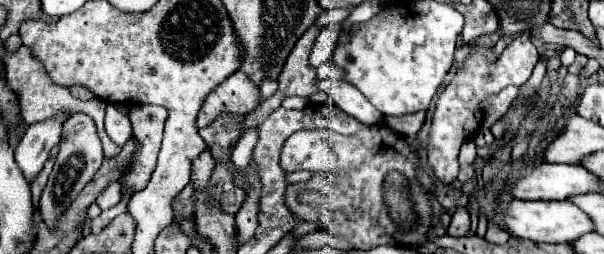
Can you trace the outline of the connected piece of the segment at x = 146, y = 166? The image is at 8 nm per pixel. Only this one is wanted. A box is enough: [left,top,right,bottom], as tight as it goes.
[120,104,168,198]

